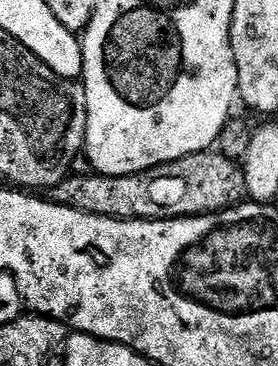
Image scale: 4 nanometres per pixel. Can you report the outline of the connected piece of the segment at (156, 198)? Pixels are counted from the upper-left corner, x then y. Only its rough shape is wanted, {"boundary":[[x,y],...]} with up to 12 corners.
{"boundary":[[219,151],[134,175],[69,175],[58,205],[166,221],[245,200],[243,168]]}

